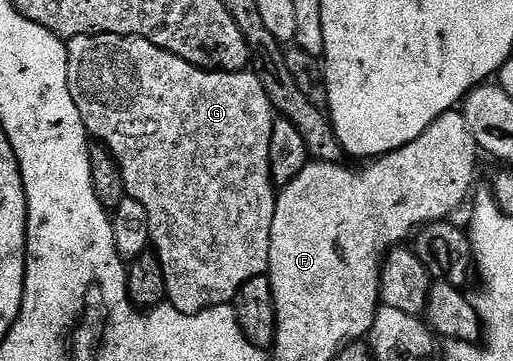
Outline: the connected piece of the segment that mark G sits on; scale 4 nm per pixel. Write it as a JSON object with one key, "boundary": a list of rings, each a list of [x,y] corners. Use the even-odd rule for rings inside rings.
{"boundary":[[[82,34],[70,39],[67,42],[67,67],[69,68],[71,95],[81,112],[83,122],[87,125],[88,135],[95,137],[96,134],[99,137],[96,139],[106,146],[111,155],[119,161],[128,195],[143,204],[148,212],[151,228],[150,245],[161,260],[161,268],[165,268],[169,305],[177,308],[177,312],[199,314],[211,306],[234,303],[239,297],[239,289],[242,286],[246,286],[247,282],[253,280],[258,274],[268,273],[269,248],[277,197],[277,187],[275,181],[271,179],[269,144],[273,136],[273,124],[277,111],[271,105],[271,98],[265,92],[262,77],[258,73],[251,74],[252,72],[224,74],[221,70],[203,70],[199,66],[189,64],[173,52],[157,48],[157,44],[149,40],[130,38],[124,34]]]}

